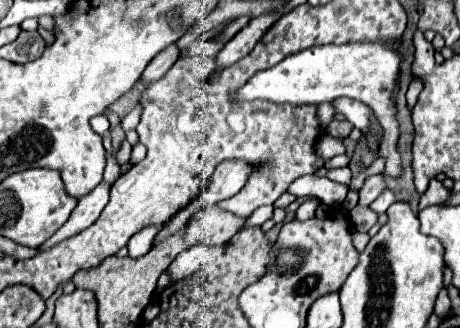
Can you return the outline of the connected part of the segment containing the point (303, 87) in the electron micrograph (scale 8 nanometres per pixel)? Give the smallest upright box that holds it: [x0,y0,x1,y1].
[229,44,401,176]

